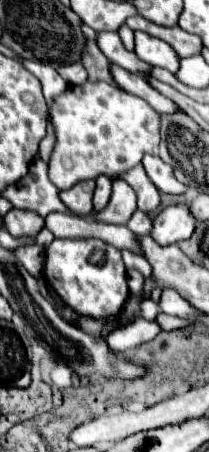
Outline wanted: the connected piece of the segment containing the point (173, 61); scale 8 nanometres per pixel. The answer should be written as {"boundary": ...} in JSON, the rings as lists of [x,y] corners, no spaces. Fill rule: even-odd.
{"boundary":[[[135,32],[135,54],[149,66],[161,66],[169,72],[175,72],[179,68],[179,58],[175,50],[167,42],[145,32]]]}

